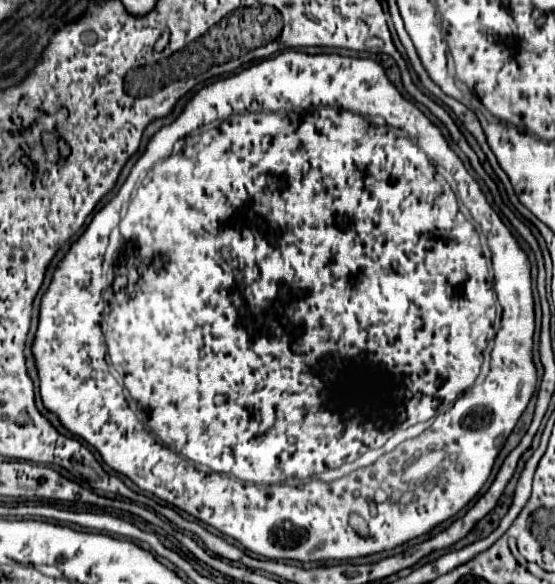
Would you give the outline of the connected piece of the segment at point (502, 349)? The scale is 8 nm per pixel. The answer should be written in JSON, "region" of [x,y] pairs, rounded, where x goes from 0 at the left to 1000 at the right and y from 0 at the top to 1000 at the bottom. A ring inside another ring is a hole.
{"region":[[[510,87],[488,101],[452,111],[438,125],[369,146],[333,176],[326,197],[305,217],[286,221],[283,231],[268,238],[258,265],[243,279],[214,330],[171,365],[153,399],[128,416],[124,433],[103,450],[92,488],[74,509],[70,560],[56,601],[70,642],[77,697],[88,707],[99,707],[121,738],[171,765],[204,807],[229,813],[250,837],[276,844],[319,872],[330,872],[470,954],[495,961],[528,957],[539,964],[586,964],[705,943],[780,909],[787,899],[823,882],[849,854],[856,854],[877,827],[906,759],[968,670],[960,570],[964,519],[957,498],[953,440],[935,423],[903,372],[885,358],[863,313],[845,300],[827,265],[809,252],[795,221],[777,211],[751,180],[730,170],[697,135],[694,118],[665,98]],[[362,214],[373,217],[359,231],[341,231],[348,221],[362,221]],[[326,235],[333,235],[330,252],[312,262],[312,248],[319,248]],[[204,397],[218,408],[214,457],[222,454],[214,488],[207,491],[193,485],[182,459]],[[232,454],[247,454],[243,485],[232,481]],[[193,522],[196,546],[189,546],[186,574],[182,545]],[[897,524],[903,527],[901,562],[892,567]],[[883,582],[890,584],[890,592],[881,642],[867,659],[856,659],[872,620],[870,603]],[[753,726],[759,726],[759,736],[777,728],[777,772],[759,779],[759,774],[723,771],[726,781],[739,788],[733,793],[732,786],[723,815],[724,834],[715,834],[717,788],[723,788],[723,779],[715,779],[715,735],[730,736]],[[768,791],[777,793],[778,800],[784,795],[791,800],[777,807],[766,837],[751,841],[759,832],[751,830],[753,820],[741,820],[741,808]],[[632,878],[658,889],[665,920],[650,920],[636,906],[629,896]]]}

